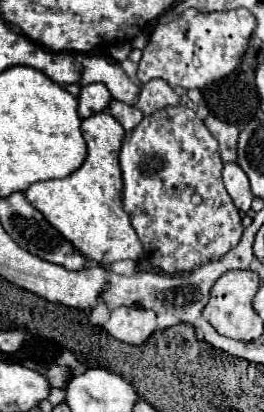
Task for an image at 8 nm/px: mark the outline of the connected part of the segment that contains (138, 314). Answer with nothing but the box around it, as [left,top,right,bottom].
[105,307,157,345]

